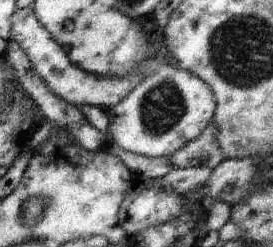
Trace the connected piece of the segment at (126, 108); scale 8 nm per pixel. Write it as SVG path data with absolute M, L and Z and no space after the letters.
M171 61L159 67L155 74L138 84L120 103L106 109L110 120L107 134L119 148L131 154L135 152L147 158L170 157L202 133L202 130L212 122L215 109L216 102L209 86L197 75L181 69Z

